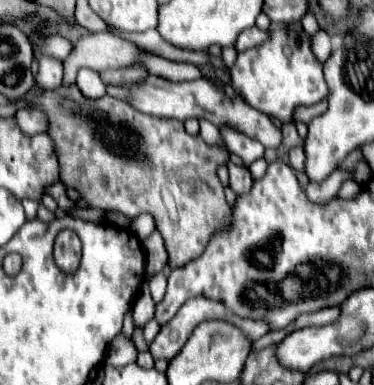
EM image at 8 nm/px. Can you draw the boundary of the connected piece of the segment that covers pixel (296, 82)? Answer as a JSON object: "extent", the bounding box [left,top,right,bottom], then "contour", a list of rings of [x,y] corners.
{"extent":[230,23,330,125],"contour":[[[272,23],[268,29],[268,39],[252,49],[238,53],[236,63],[230,69],[232,85],[242,95],[244,103],[266,113],[268,117],[276,117],[282,125],[292,123],[292,115],[296,107],[310,107],[330,95],[328,85],[324,81],[322,63],[312,53],[312,37],[302,31],[292,31],[286,25]]]}

